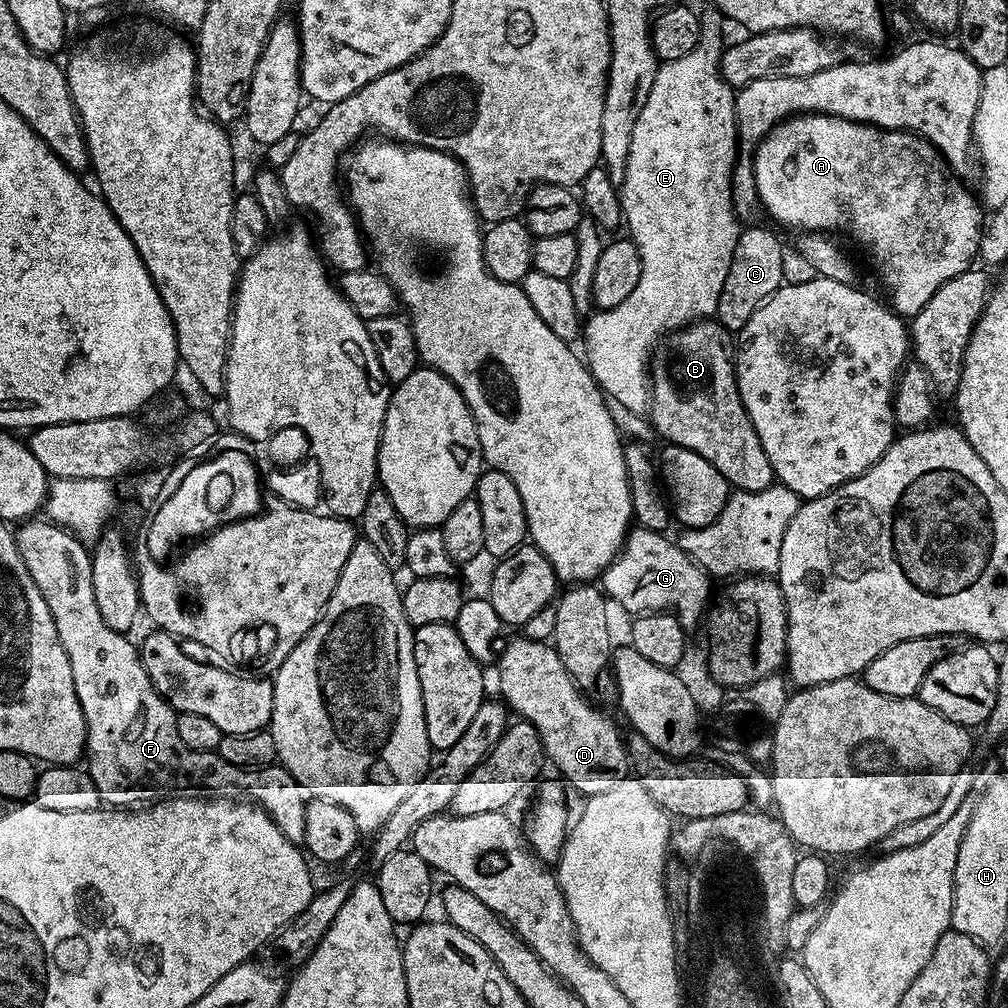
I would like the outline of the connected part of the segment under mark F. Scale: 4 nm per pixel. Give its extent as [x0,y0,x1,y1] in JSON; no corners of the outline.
[14,518,306,843]

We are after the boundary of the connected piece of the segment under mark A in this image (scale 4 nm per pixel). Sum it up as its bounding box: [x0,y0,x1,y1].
[752,112,986,318]

